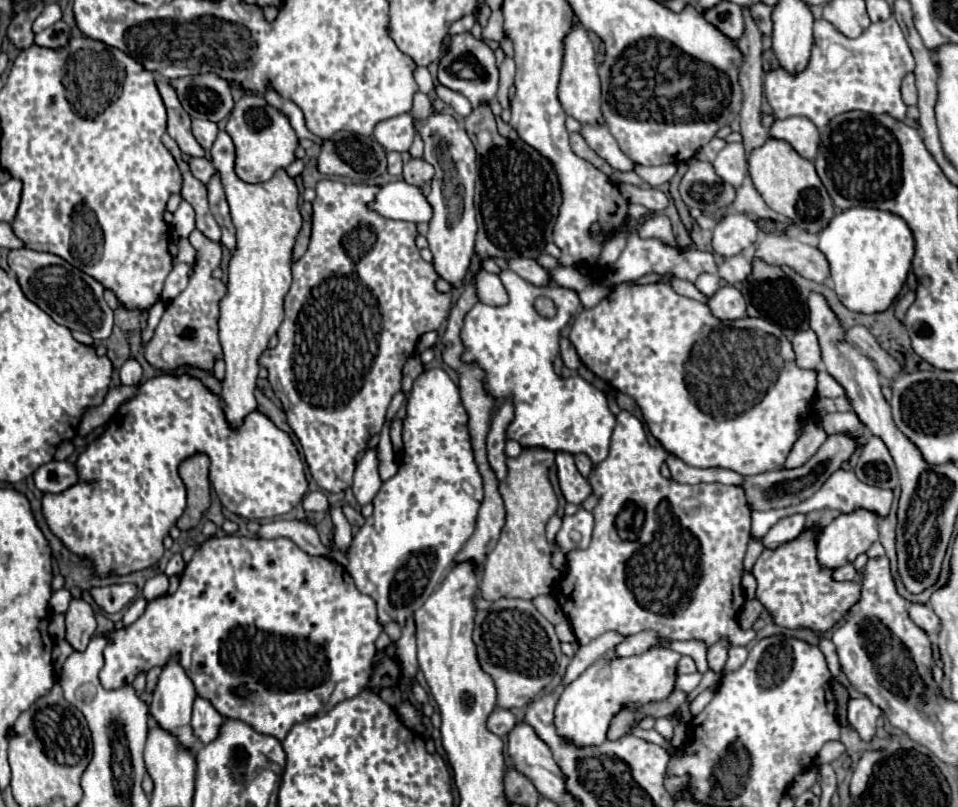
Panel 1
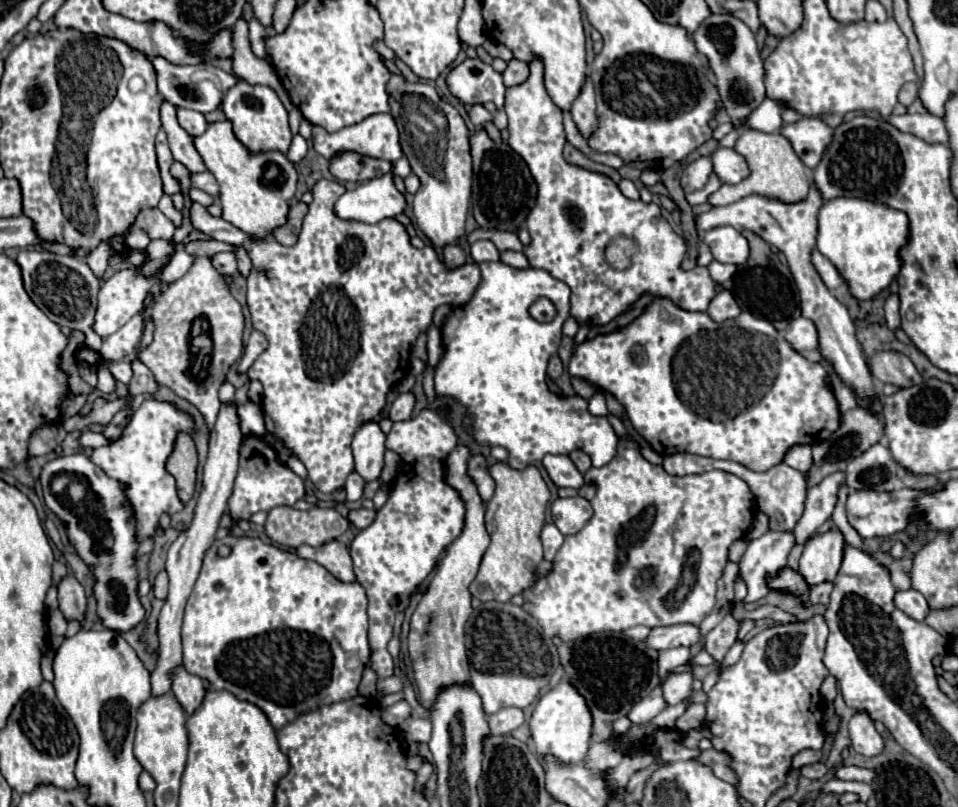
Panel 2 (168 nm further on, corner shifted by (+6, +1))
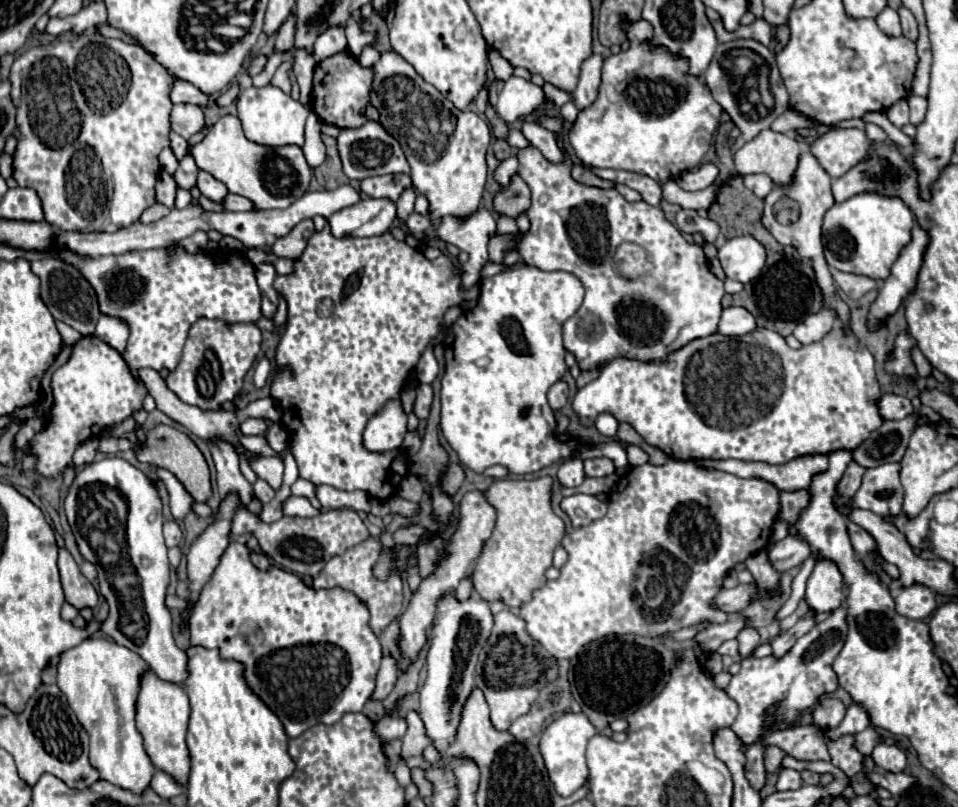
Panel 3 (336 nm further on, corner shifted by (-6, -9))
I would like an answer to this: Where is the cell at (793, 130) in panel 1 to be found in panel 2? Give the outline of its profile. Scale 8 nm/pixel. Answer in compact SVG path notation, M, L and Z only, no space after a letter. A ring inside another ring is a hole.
M802 118L798 122L784 124L780 130L780 134L790 140L794 152L808 168L816 168L824 148L832 140L832 132L834 130L820 118Z

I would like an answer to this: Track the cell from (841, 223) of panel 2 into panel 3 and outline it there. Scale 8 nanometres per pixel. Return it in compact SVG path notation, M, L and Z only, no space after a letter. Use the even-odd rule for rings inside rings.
M876 192L856 194L834 204L822 222L824 258L830 268L862 274L874 280L886 280L900 250L910 242L914 226L912 210L898 196L880 196Z

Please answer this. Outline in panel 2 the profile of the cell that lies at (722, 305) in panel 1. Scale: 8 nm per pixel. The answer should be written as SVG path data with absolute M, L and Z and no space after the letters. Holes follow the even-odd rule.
M720 290L720 292L712 298L706 314L708 314L714 322L724 322L724 320L736 318L736 316L740 314L740 306L738 306L736 300L732 298L732 294L728 294L728 290Z

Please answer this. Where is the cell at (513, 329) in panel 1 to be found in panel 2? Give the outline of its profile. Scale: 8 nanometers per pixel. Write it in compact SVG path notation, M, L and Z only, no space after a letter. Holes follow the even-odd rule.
M482 262L482 264L478 264L478 266L480 266L480 272L482 272L482 284L478 286L478 290L476 290L476 294L472 296L470 302L466 302L466 304L462 304L462 306L454 308L454 310L450 312L450 316L446 318L446 322L444 322L444 326L442 326L444 356L440 358L440 362L438 362L438 366L436 366L436 372L434 372L434 386L436 386L436 392L438 392L440 396L458 398L460 404L468 406L468 410L470 410L470 414L472 414L472 428L470 428L470 430L472 430L472 434L474 434L474 440L476 440L478 444L504 446L504 448L510 452L508 464L510 464L512 468L522 470L522 468L526 468L526 466L530 466L530 464L534 464L534 462L540 462L546 454L570 454L570 452L574 452L574 450L584 450L584 452L592 458L592 466L596 466L596 468L608 464L608 462L614 458L614 454L616 454L618 436L616 436L614 428L610 426L610 422L606 420L606 416L594 416L594 414L590 414L590 412L588 412L588 400L586 400L586 398L582 398L582 396L578 396L578 394L574 394L574 396L558 396L558 394L554 394L554 392L548 388L548 384L546 384L546 366L548 366L548 350L550 350L548 346L550 346L552 342L556 342L556 346L552 348L552 350L556 350L556 348L558 348L558 342L562 340L562 324L564 324L564 320L570 316L570 288L568 288L564 282L556 280L554 276L550 276L546 270L538 270L538 268L520 270L520 268L508 266L508 264L504 264L504 262ZM540 296L546 296L546 298L550 298L550 300L556 304L558 314L556 314L556 318L554 318L552 322L542 324L542 322L536 322L536 320L528 314L530 304L532 304L536 298L540 298Z

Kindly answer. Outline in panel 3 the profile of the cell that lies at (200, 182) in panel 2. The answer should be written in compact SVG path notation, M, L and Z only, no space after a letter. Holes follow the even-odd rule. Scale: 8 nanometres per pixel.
M230 194L228 198L226 198L226 202L224 202L224 208L226 210L240 210L240 212L248 212L248 210L252 210L252 200L248 200L248 198L244 198L244 196L236 196L236 194Z

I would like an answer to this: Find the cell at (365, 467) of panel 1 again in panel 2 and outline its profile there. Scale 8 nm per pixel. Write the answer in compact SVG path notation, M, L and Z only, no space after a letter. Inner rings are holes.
M366 422L352 440L354 466L364 482L380 478L384 466L384 440L386 436L376 422Z

